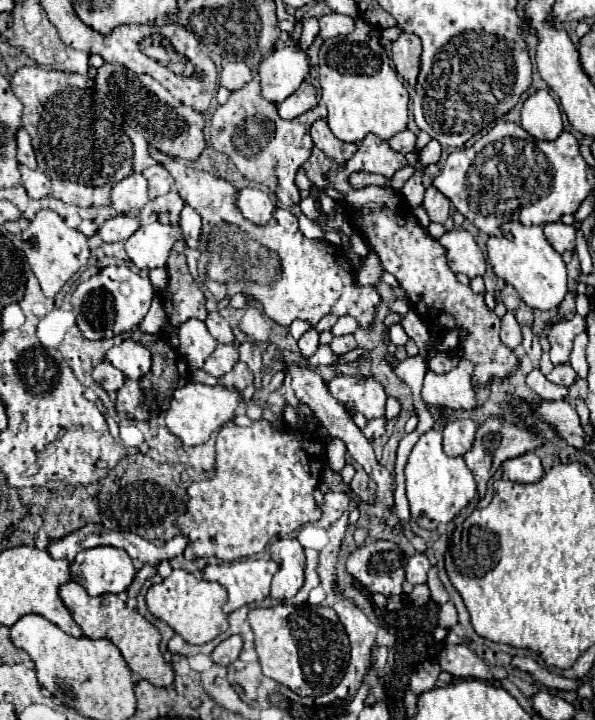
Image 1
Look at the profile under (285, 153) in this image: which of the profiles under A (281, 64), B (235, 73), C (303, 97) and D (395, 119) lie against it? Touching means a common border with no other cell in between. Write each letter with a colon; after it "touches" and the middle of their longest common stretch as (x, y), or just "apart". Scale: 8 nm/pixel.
A: touches (260, 91)
B: touches (243, 86)
C: touches (296, 116)
D: touches (325, 108)

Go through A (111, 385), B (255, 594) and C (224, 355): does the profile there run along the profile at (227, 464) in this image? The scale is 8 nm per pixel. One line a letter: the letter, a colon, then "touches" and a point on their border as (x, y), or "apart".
A: apart
B: touches (223, 562)
C: apart

